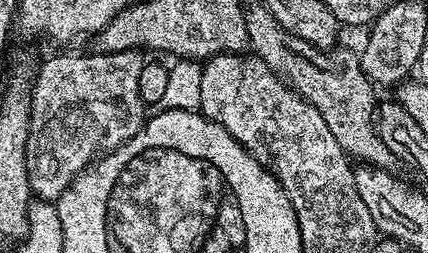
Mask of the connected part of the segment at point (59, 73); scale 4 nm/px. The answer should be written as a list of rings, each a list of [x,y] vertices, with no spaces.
[[[127,49],[123,53],[97,53],[91,51],[88,54],[88,57],[51,57],[44,65],[42,62],[38,66],[35,75],[35,84],[31,87],[31,126],[27,135],[27,178],[31,184],[32,194],[36,198],[50,203],[58,202],[59,196],[67,190],[71,182],[100,155],[110,154],[119,146],[134,142],[145,124],[145,106],[139,94],[141,67],[145,64],[144,54],[138,49]]]

